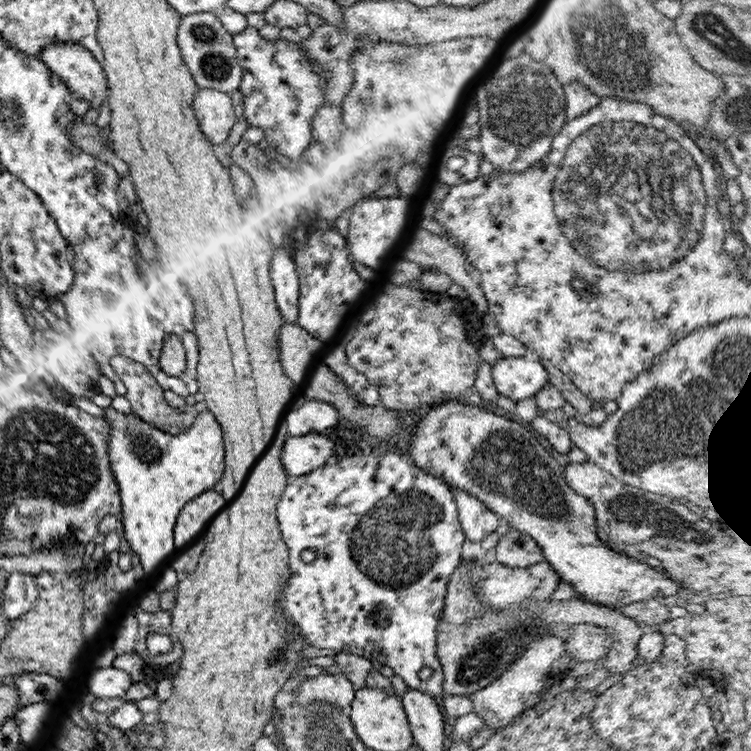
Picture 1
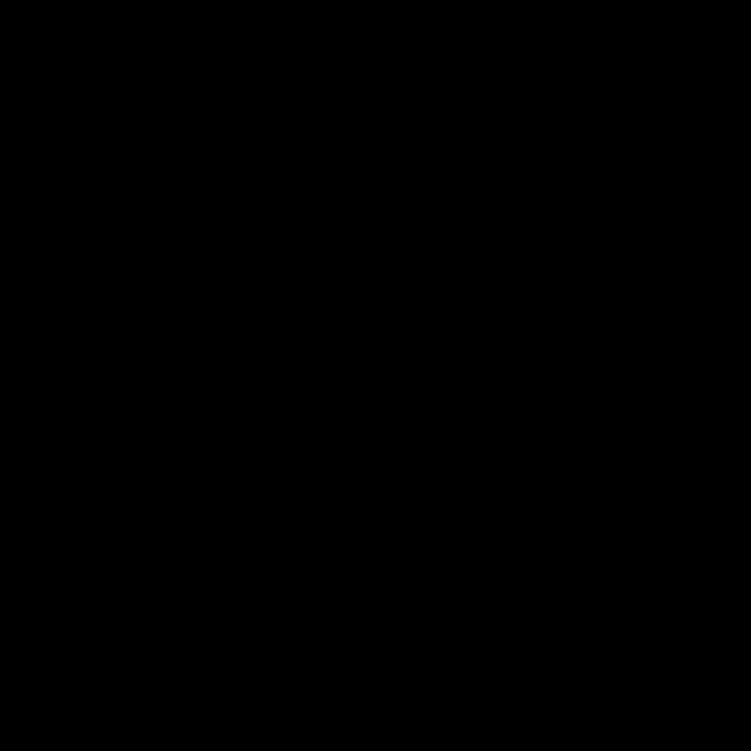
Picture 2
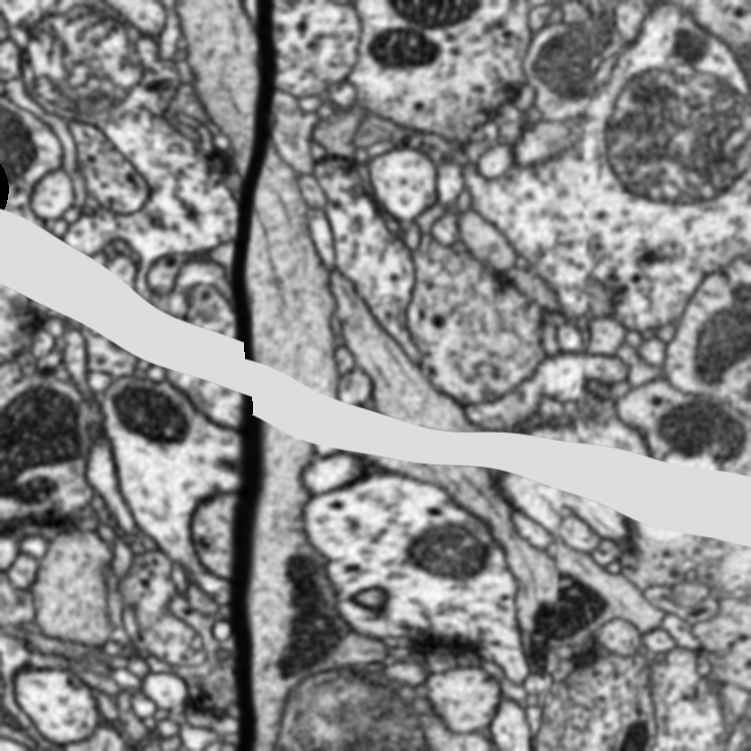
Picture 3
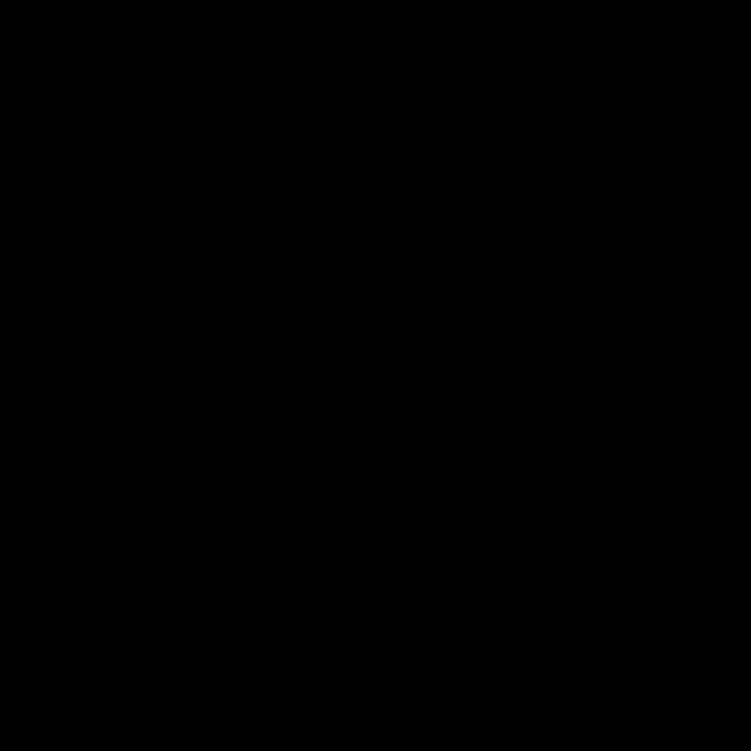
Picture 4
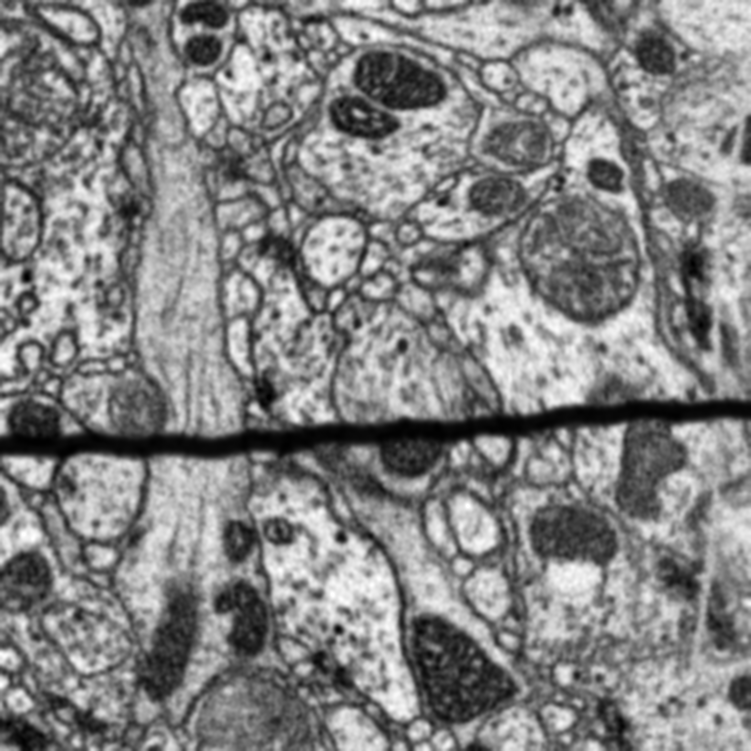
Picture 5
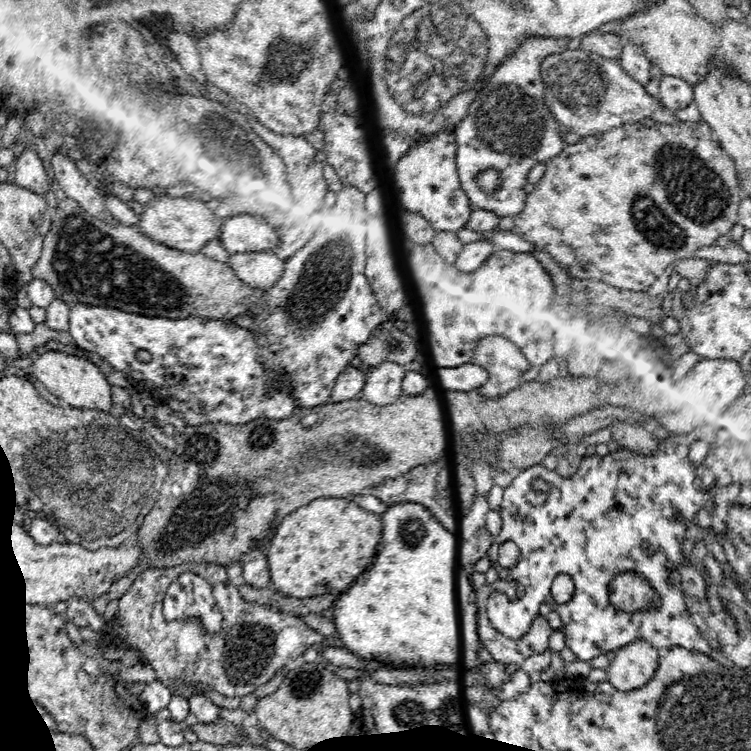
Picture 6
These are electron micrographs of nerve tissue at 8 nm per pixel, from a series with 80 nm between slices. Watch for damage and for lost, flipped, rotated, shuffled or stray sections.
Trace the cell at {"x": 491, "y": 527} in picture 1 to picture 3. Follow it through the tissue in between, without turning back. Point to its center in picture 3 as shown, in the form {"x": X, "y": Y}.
{"x": 532, "y": 532}

